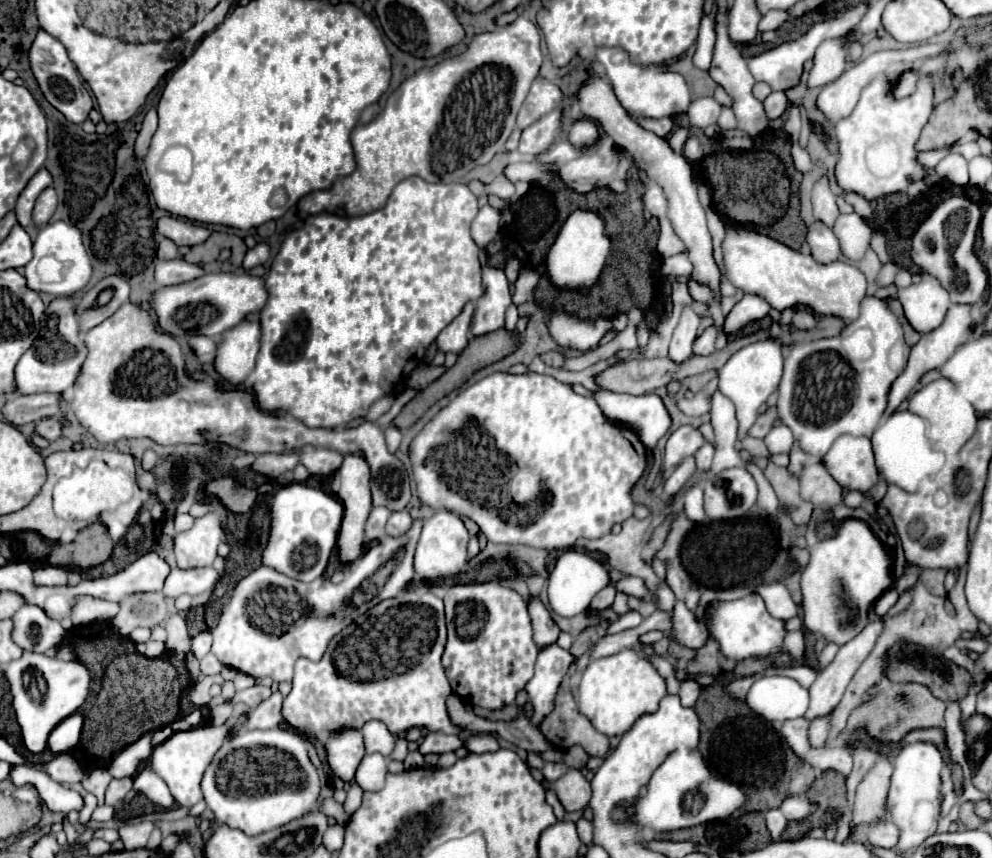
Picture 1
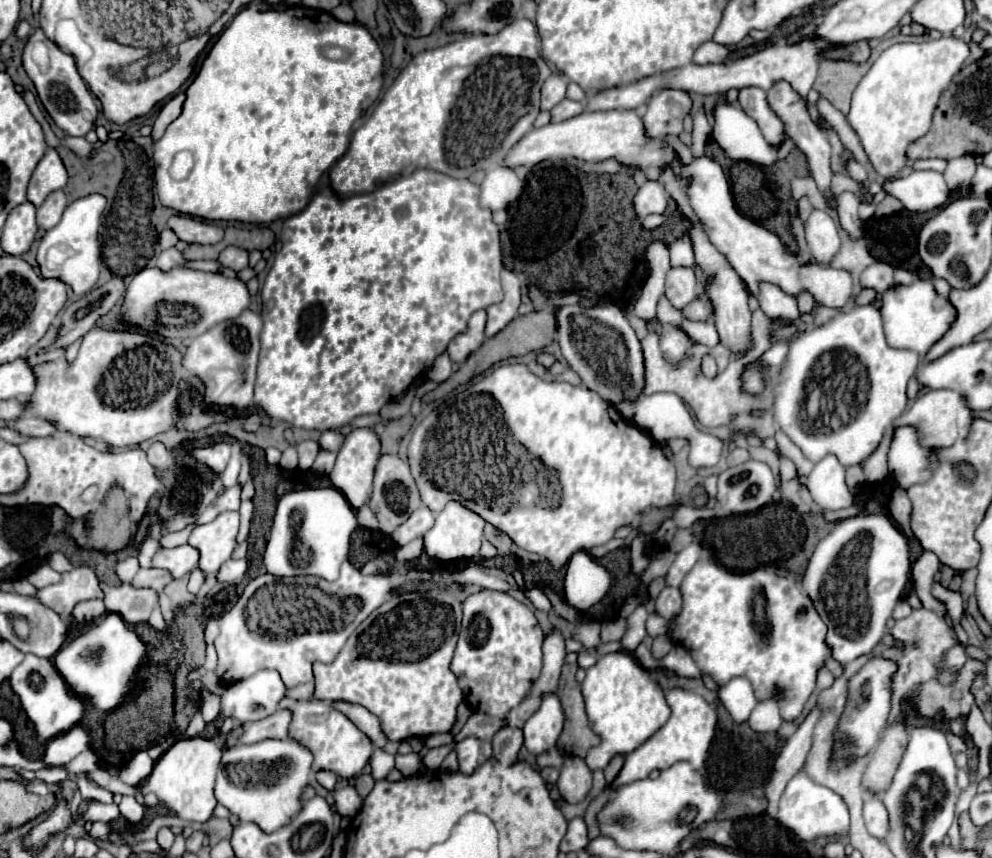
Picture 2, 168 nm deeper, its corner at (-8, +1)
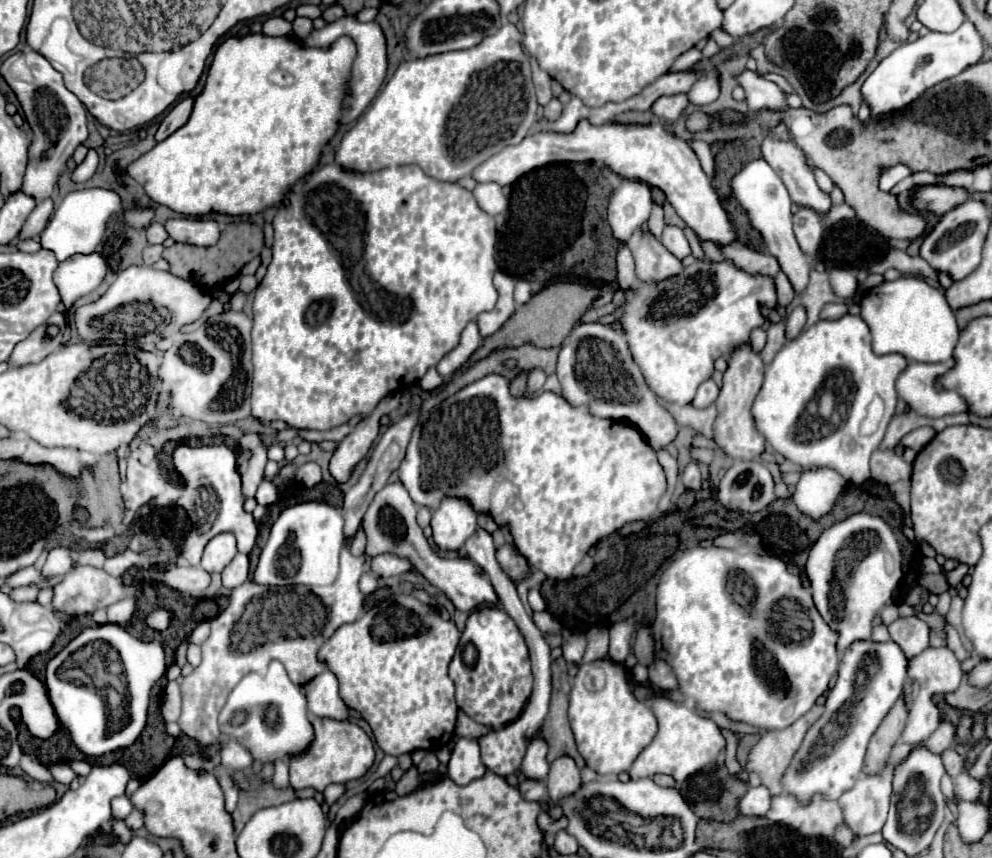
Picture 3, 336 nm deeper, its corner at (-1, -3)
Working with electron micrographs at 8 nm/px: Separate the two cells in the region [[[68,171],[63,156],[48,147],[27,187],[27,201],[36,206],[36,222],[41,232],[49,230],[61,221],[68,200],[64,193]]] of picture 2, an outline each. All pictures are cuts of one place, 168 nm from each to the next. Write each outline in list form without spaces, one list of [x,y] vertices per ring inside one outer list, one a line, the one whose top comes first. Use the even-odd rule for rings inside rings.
[[[48,147],[31,175],[26,193],[27,201],[39,208],[51,192],[65,189],[67,182],[68,171],[63,156],[60,156],[56,149]]]
[[[64,189],[51,192],[47,199],[36,208],[36,222],[41,232],[49,230],[61,221],[63,212],[67,208],[68,200]]]

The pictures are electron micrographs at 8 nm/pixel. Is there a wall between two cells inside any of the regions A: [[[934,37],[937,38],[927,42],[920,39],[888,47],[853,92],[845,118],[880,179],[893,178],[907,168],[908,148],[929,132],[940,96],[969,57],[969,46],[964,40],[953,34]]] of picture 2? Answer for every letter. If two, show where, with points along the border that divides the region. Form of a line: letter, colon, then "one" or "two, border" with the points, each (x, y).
A: one

